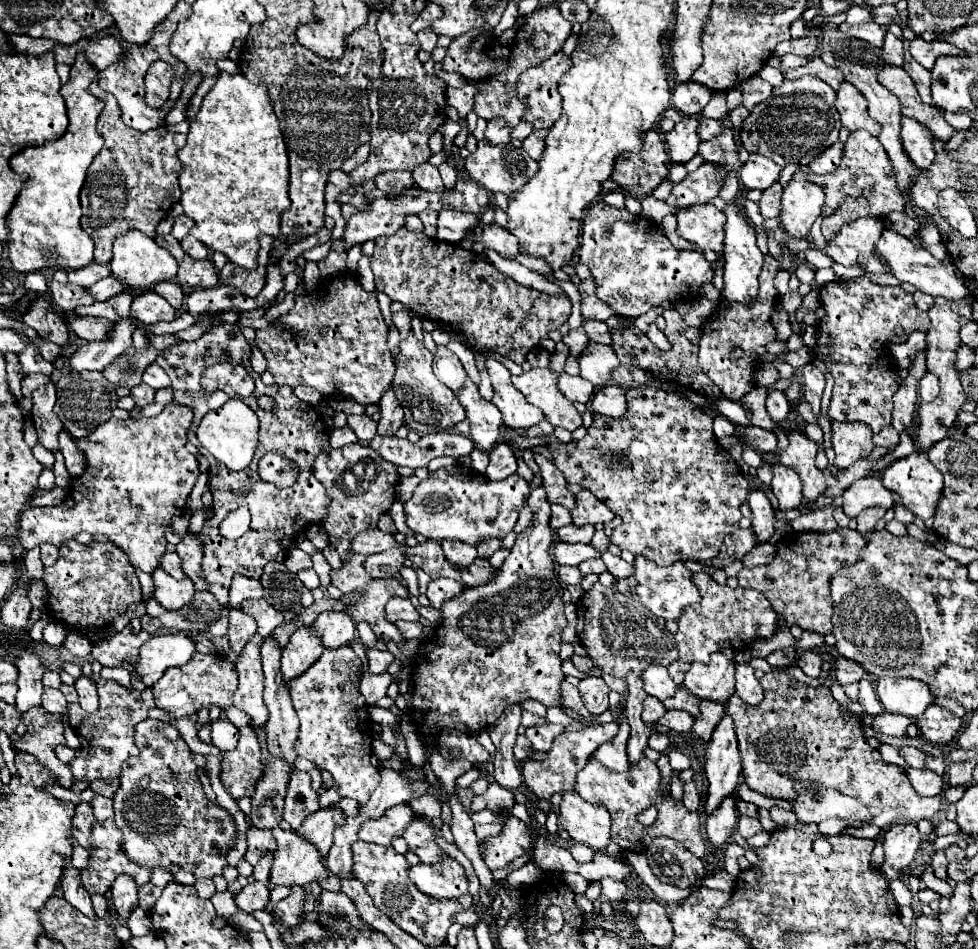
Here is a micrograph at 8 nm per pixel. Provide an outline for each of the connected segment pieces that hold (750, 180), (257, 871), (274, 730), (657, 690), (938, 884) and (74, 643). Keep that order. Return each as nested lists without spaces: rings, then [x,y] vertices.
[[[750,154],[750,160],[740,168],[738,174],[748,190],[766,190],[778,182],[780,170],[782,168],[772,160],[758,154]]]
[[[264,854],[260,858],[260,862],[254,866],[254,880],[262,882],[262,884],[268,884],[268,878],[270,878],[270,868],[272,868],[272,854]]]
[[[266,638],[264,644],[262,644],[262,664],[264,664],[264,676],[266,676],[264,702],[266,702],[268,710],[270,710],[270,718],[268,718],[266,726],[264,726],[266,738],[268,738],[268,752],[276,754],[276,756],[282,756],[292,766],[294,760],[298,758],[296,748],[294,748],[294,742],[296,742],[296,736],[298,736],[298,718],[296,718],[296,712],[292,708],[290,692],[286,690],[282,674],[280,674],[280,650],[278,650],[276,642],[270,640],[270,638]]]
[[[656,664],[648,666],[642,674],[642,680],[644,680],[646,694],[658,698],[660,702],[664,702],[666,698],[672,698],[672,694],[676,692],[676,684],[672,682],[664,666],[656,666]]]
[[[927,864],[921,879],[924,881],[927,888],[940,892],[942,896],[948,896],[952,892],[952,888],[948,886],[948,882],[938,879],[933,872],[931,864]]]
[[[70,632],[64,640],[64,646],[74,654],[74,656],[80,656],[80,658],[90,658],[90,652],[92,652],[92,644],[90,640],[80,634],[80,632]]]

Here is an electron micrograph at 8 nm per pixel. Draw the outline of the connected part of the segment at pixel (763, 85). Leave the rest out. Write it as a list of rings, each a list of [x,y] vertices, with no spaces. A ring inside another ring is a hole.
[[[758,74],[756,76],[752,76],[752,78],[748,78],[744,84],[740,84],[742,86],[742,100],[744,100],[744,106],[748,108],[748,110],[752,110],[756,104],[760,104],[760,102],[764,102],[764,100],[768,100],[770,98],[770,94],[772,94],[772,86],[766,82],[766,80],[762,80]]]

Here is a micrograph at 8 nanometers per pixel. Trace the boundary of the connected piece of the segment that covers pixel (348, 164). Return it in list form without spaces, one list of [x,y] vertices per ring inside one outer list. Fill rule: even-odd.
[[[368,144],[358,146],[358,150],[342,164],[342,170],[344,170],[344,172],[352,172],[356,166],[360,166],[364,160],[368,160],[368,154],[370,154],[370,146],[368,146]]]

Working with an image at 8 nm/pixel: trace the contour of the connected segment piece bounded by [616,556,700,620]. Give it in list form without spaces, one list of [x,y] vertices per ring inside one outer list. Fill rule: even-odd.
[[[638,556],[634,562],[634,568],[636,568],[634,576],[630,576],[626,580],[618,580],[616,590],[628,598],[640,600],[652,614],[656,614],[664,620],[678,620],[684,608],[700,602],[700,592],[692,582],[692,572],[686,570],[682,562],[662,568],[662,566],[656,566],[652,560]]]

